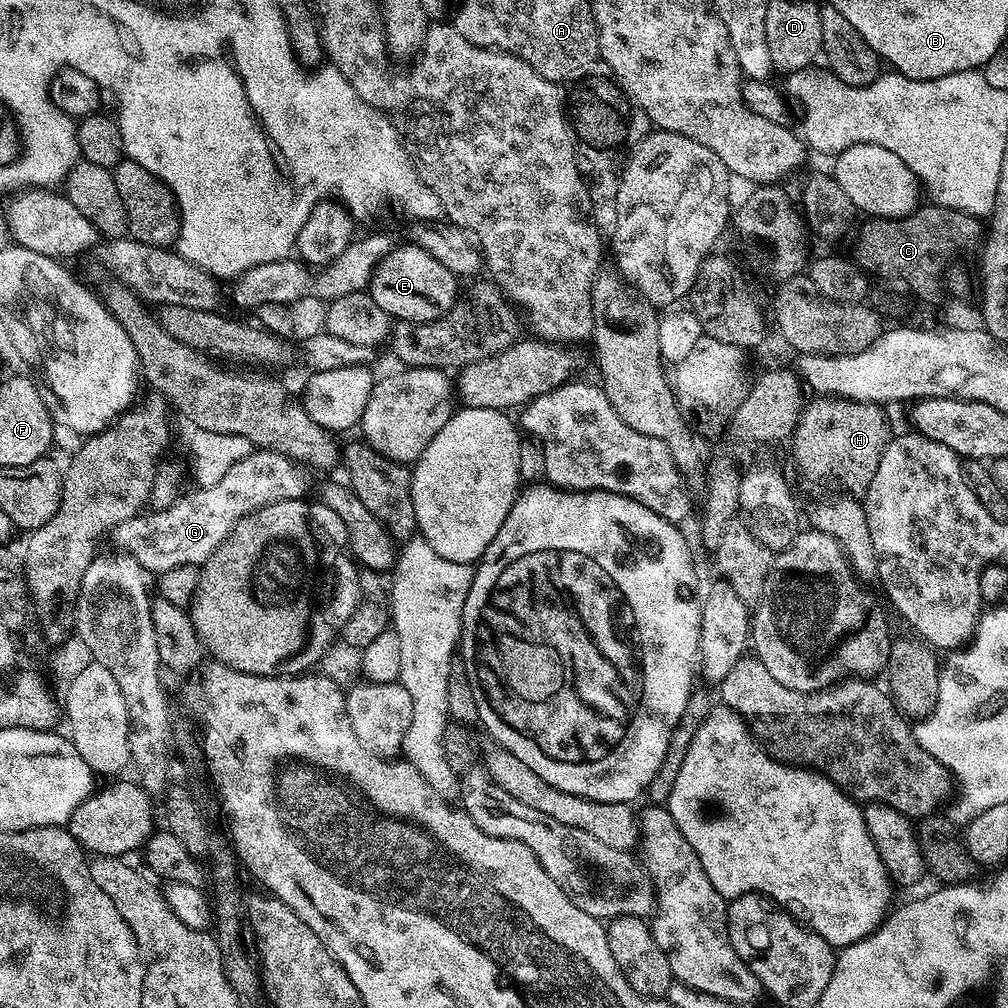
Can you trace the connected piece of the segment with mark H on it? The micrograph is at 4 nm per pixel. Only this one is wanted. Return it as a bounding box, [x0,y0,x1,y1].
[790,398,890,497]

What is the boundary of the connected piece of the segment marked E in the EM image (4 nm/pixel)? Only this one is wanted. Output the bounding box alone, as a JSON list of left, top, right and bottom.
[368,244,460,324]

